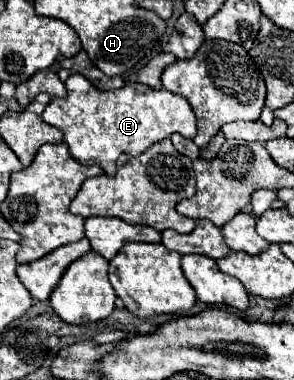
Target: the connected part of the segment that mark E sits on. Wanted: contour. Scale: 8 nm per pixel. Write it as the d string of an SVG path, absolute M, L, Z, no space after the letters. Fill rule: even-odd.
M81 74L69 76L65 88L67 96L53 98L41 118L63 132L75 160L81 164L97 164L105 174L115 174L115 162L121 154L139 156L151 144L161 142L175 132L185 138L195 138L197 126L191 106L183 96L165 88L155 90L145 84L127 82L123 88L103 94Z

